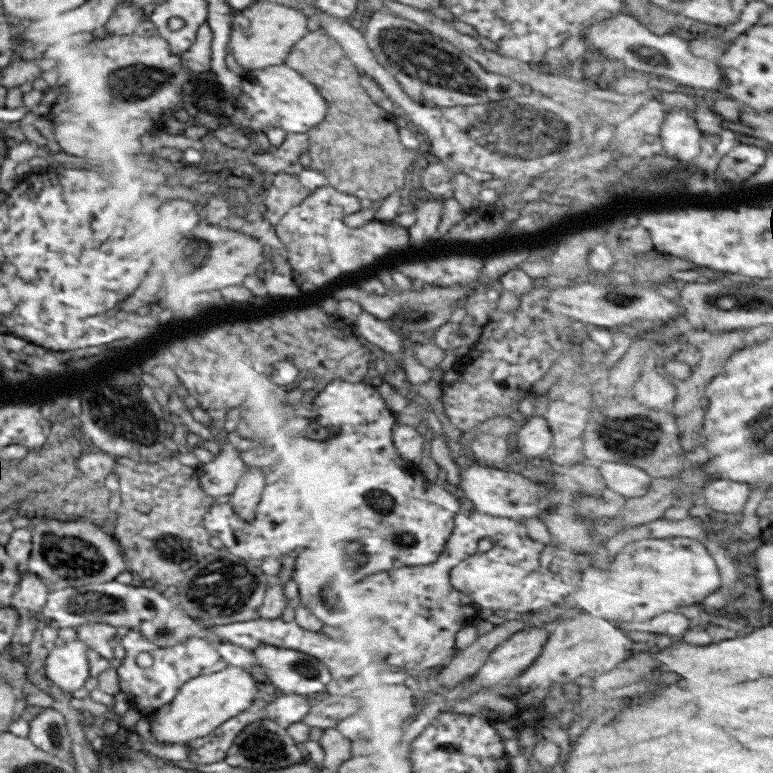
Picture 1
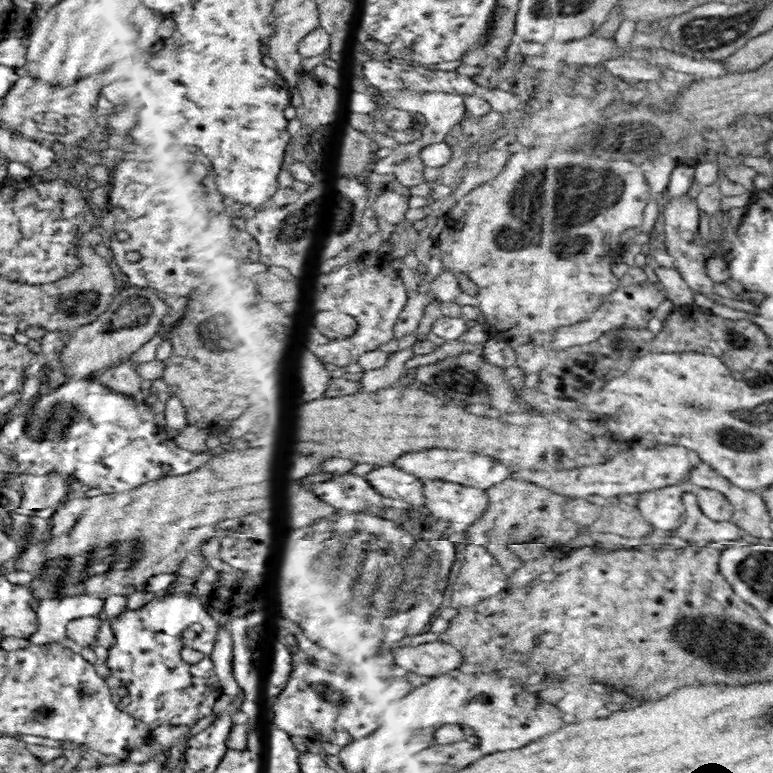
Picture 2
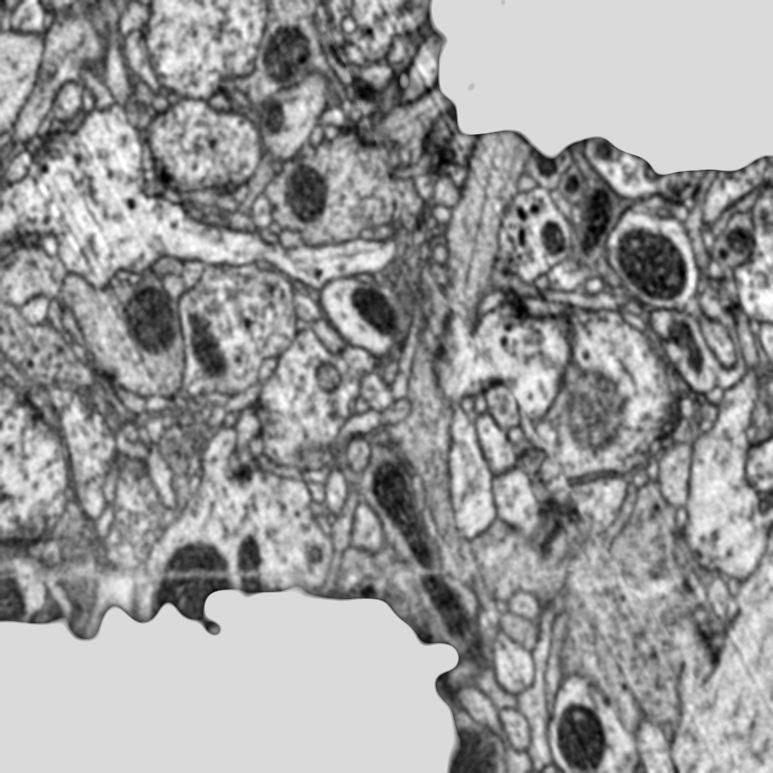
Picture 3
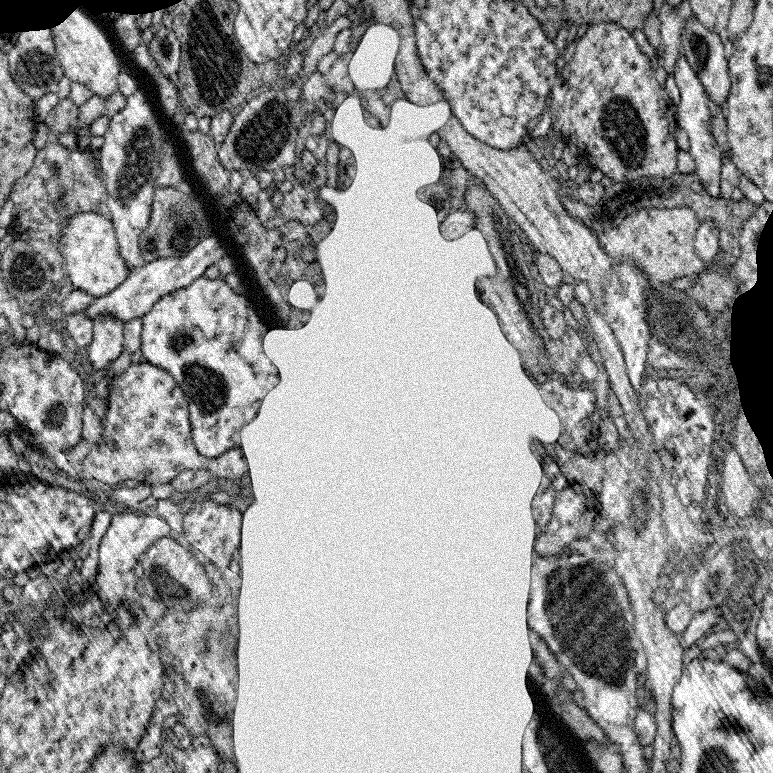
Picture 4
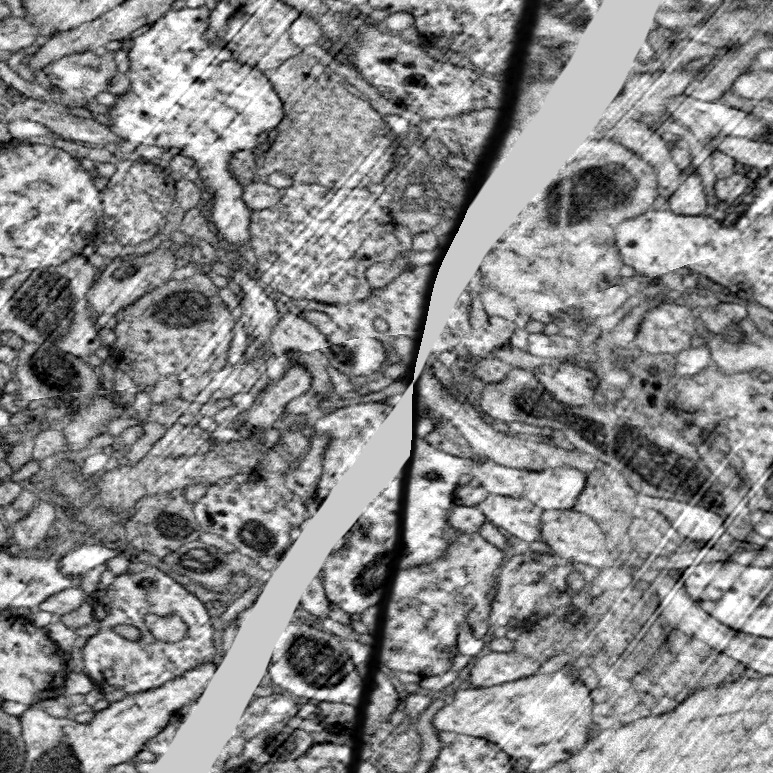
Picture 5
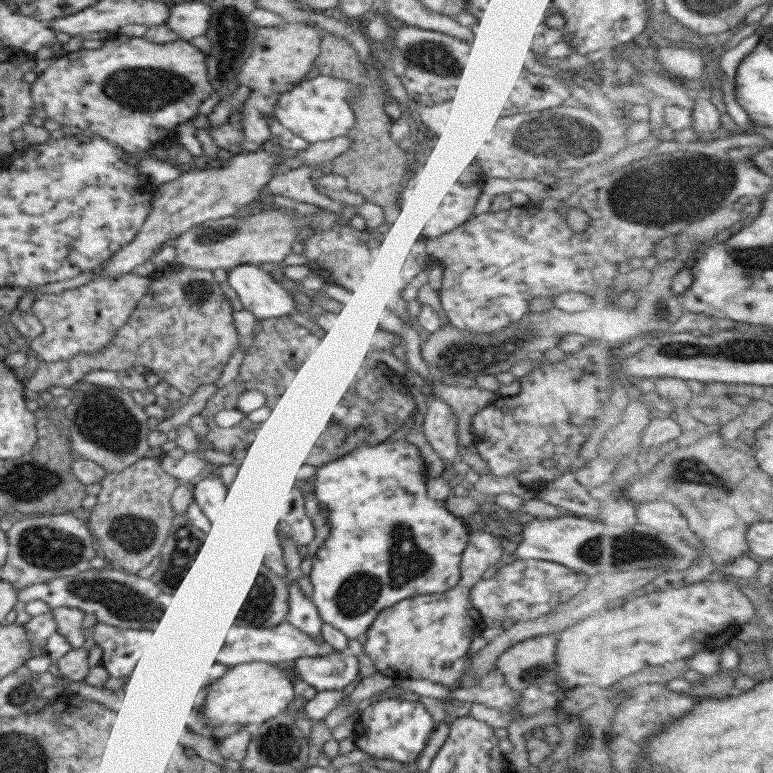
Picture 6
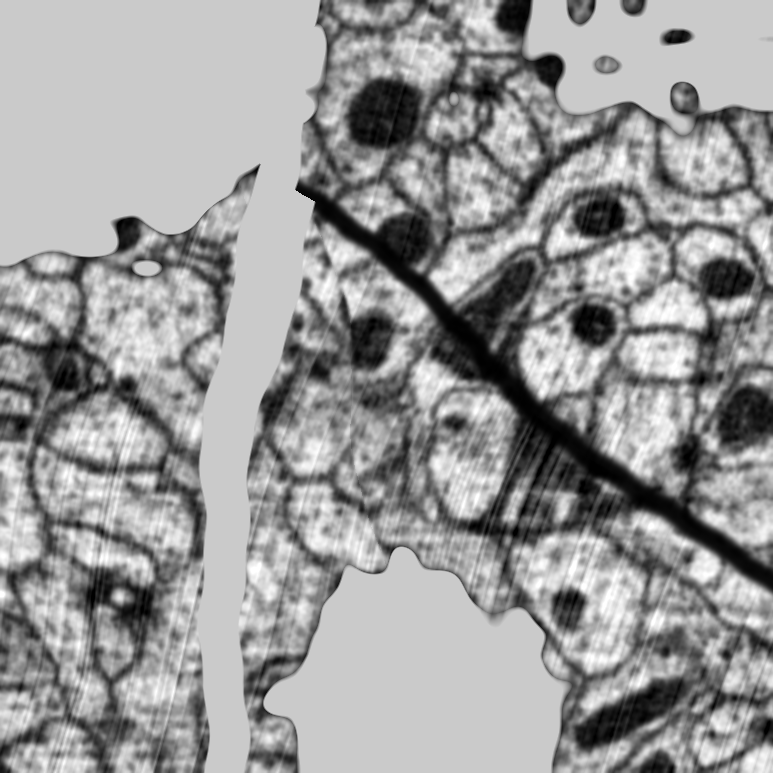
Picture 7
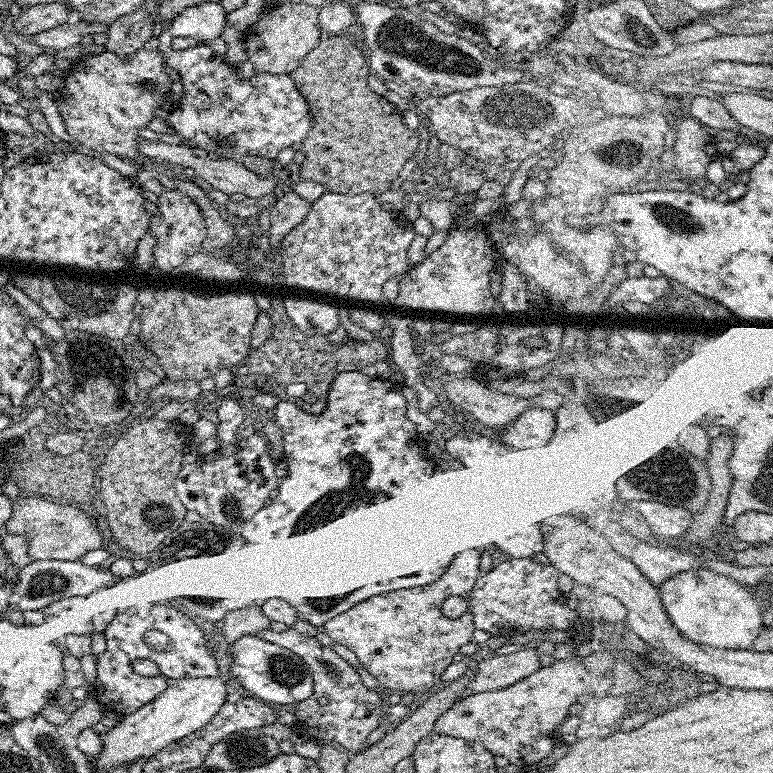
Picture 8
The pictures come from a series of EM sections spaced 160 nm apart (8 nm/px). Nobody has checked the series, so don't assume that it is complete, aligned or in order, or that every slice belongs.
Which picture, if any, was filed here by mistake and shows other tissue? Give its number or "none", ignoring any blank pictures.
7

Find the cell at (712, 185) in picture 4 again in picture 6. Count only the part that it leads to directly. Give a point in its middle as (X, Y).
(116, 11)

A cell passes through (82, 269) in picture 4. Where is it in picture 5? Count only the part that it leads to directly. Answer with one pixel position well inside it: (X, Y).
(65, 759)

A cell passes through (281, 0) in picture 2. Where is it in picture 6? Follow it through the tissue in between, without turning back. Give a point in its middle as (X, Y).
(283, 55)

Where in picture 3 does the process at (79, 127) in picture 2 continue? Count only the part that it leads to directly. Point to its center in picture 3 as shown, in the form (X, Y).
(71, 41)

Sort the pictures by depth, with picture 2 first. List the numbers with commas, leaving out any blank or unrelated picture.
2, 3, 5, 8, 1, 6, 4

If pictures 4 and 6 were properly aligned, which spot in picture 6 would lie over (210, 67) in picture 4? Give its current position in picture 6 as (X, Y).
(44, 483)

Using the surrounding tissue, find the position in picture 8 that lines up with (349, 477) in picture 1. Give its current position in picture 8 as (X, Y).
(332, 443)

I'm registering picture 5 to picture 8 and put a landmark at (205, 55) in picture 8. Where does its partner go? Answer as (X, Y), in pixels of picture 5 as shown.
(179, 52)

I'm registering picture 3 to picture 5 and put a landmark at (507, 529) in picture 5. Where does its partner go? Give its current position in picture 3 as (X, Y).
(514, 458)

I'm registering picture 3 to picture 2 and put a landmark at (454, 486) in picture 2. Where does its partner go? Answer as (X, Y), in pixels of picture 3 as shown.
(492, 481)

